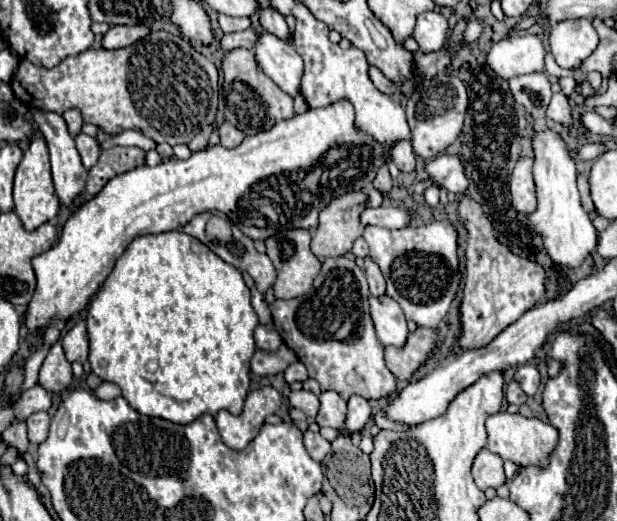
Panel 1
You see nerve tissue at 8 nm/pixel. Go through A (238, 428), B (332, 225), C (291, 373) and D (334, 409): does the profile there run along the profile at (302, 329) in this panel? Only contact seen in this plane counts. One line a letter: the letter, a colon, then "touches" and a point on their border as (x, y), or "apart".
A: apart
B: touches (332, 256)
C: touches (304, 365)
D: touches (336, 392)

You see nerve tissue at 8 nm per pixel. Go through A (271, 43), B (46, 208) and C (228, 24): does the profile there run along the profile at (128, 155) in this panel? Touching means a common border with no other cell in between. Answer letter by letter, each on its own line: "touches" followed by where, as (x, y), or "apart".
A: apart
B: apart
C: apart

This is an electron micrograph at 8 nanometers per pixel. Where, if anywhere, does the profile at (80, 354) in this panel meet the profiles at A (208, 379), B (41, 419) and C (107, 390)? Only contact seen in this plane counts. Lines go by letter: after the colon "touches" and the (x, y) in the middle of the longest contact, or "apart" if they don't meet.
A: touches (88, 339)
B: apart
C: apart

